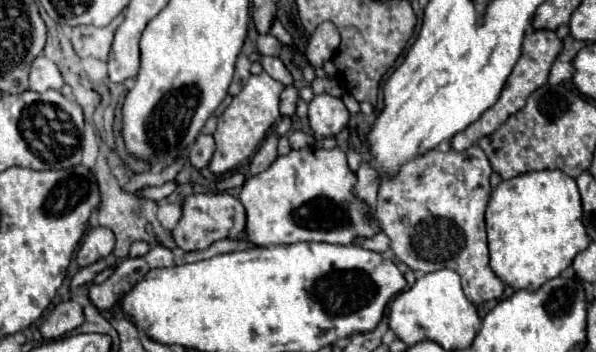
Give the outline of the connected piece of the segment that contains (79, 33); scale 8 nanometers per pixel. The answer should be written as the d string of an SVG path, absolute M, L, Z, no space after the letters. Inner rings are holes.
M116 16L112 20L112 24L104 26L104 28L96 28L96 26L78 26L74 28L74 34L72 34L72 44L74 44L74 50L80 58L86 58L86 56L92 56L92 58L98 58L98 60L108 60L108 54L110 54L110 46L112 46L112 40L114 40L114 32L116 28L122 24L124 16Z

